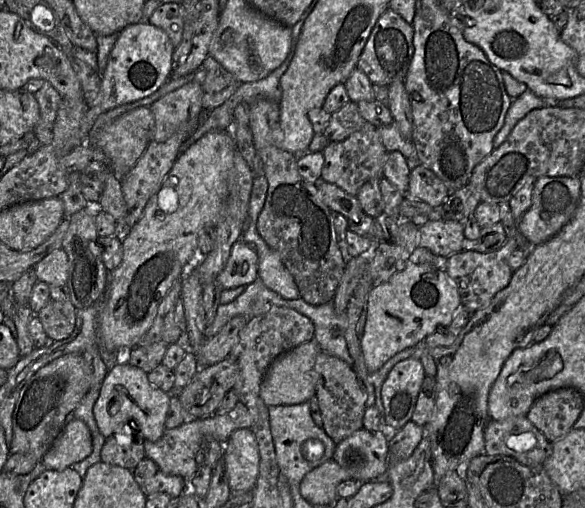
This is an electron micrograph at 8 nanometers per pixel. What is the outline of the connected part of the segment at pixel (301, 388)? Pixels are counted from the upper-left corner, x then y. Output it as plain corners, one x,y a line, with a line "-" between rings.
312,340
282,353
269,365
260,386
260,397
267,406
296,405
315,396
314,365
322,350

